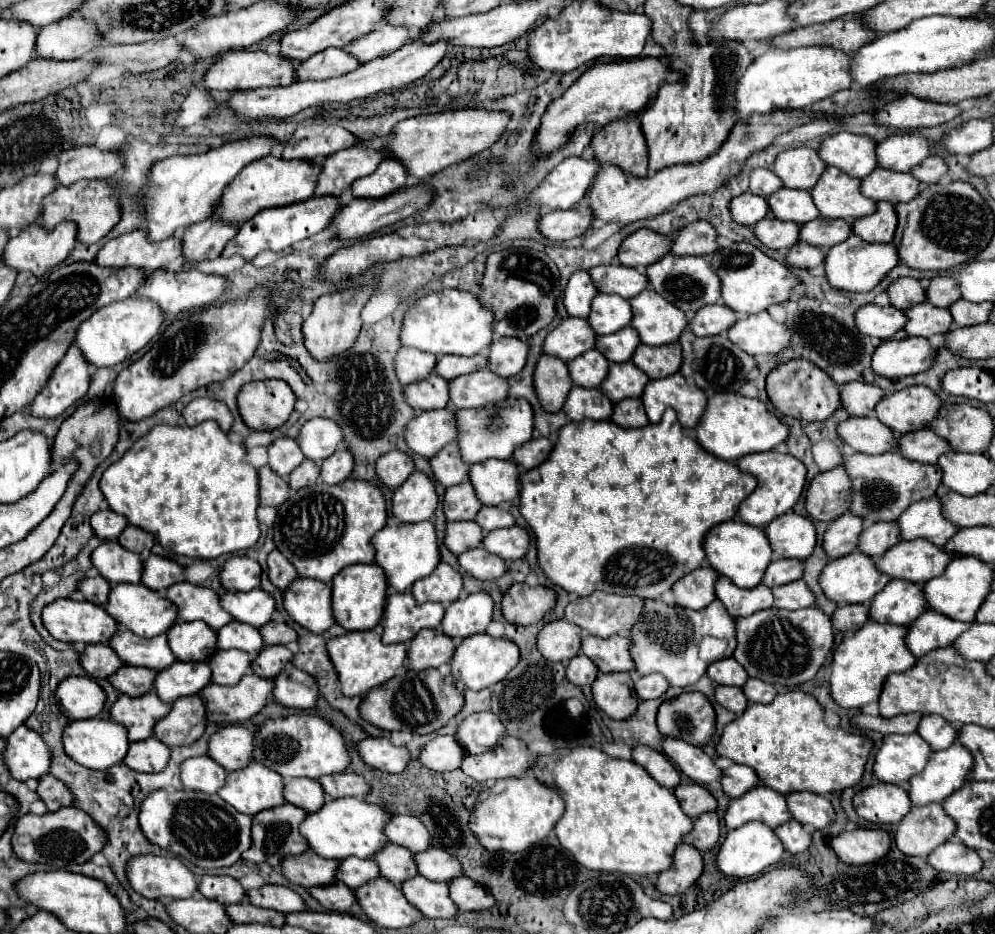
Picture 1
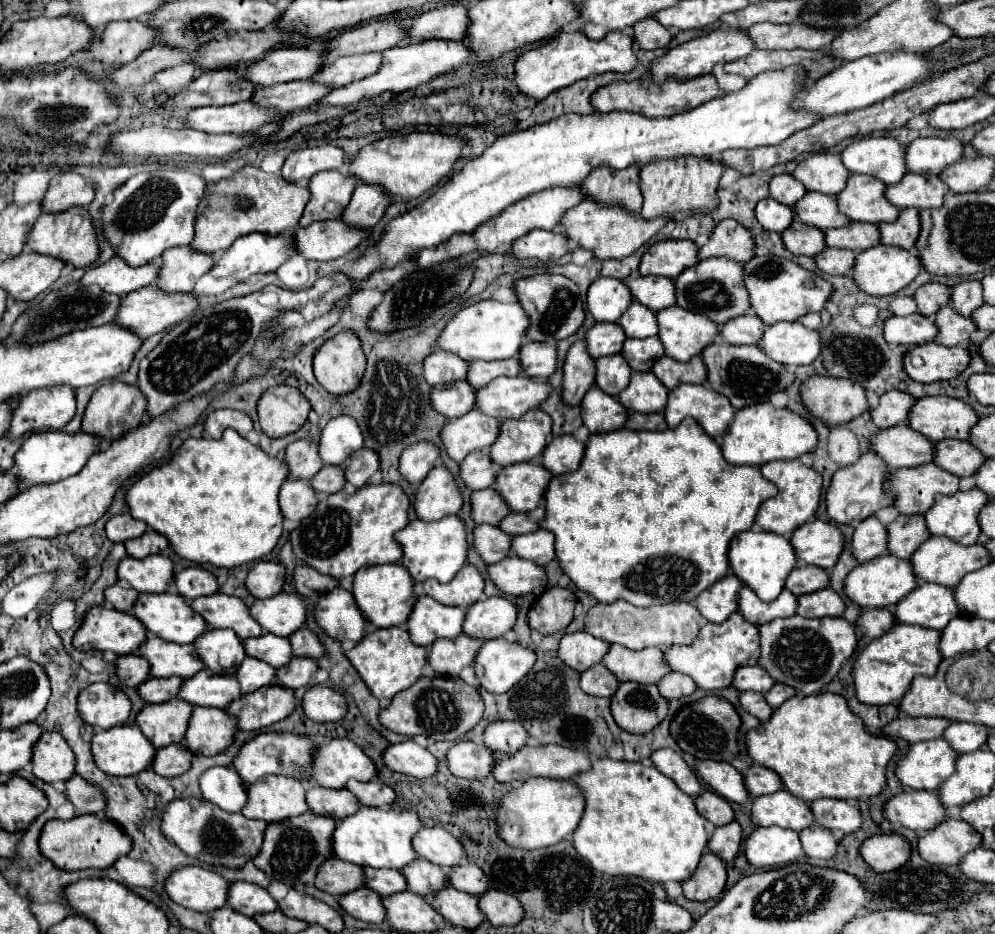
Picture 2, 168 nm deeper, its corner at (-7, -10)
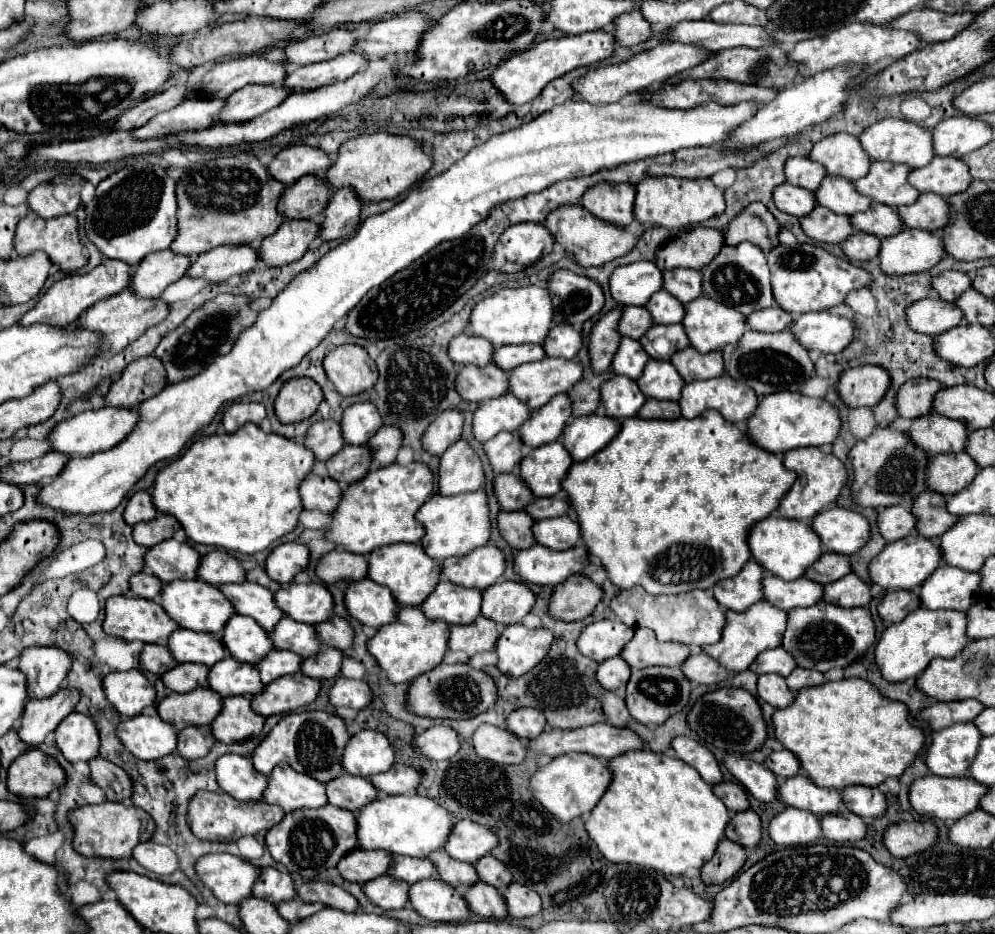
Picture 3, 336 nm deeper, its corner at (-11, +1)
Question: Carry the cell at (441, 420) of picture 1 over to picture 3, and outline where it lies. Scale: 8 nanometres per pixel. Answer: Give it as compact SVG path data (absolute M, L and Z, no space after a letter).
M514 394L488 400L474 412L474 436L476 440L486 442L498 432L516 432L530 418L530 414L532 410L528 404L518 400Z

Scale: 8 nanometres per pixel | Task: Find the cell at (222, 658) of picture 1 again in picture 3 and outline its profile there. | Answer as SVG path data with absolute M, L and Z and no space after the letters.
M272 650L260 664L260 678L264 684L276 680L276 678L282 678L282 676L288 676L288 674L296 674L300 672L300 666L302 666L304 658L296 652L290 652L290 650Z

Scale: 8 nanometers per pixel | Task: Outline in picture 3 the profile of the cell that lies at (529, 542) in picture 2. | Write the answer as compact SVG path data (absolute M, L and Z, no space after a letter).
M570 516L540 520L534 524L532 530L534 530L536 542L552 550L568 550L580 542L580 526Z

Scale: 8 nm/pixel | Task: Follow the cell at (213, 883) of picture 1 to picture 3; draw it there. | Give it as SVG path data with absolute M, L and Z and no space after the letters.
M264 868L256 886L254 886L252 896L278 904L278 902L294 900L298 894L296 894L296 886L292 882L292 876L286 870Z

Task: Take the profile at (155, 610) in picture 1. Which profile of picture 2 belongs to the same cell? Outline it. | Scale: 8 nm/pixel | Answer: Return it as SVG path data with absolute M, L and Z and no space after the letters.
M162 593L162 595L138 595L134 607L132 607L132 615L156 637L164 639L164 641L172 641L172 643L194 643L194 639L198 637L198 633L206 631L204 619L198 613L192 613L192 609L188 607L186 599L180 597L178 593Z

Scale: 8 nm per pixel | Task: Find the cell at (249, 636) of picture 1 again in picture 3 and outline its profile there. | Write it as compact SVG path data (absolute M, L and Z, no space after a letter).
M282 618L272 630L272 642L280 650L292 650L304 654L304 658L316 656L322 648L316 628L312 624L302 624L292 618Z

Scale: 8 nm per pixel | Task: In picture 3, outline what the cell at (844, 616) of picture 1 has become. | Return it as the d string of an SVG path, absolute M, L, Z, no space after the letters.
M896 590L896 592L888 592L882 598L878 612L886 624L892 624L892 622L904 620L912 610L918 610L920 606L922 606L920 596L916 592Z

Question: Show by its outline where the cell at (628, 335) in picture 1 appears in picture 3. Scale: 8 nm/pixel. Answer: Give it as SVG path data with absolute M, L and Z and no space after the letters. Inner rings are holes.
M682 324L652 326L652 330L648 330L648 334L644 334L644 338L640 338L640 342L642 342L644 350L650 354L650 358L654 358L654 360L670 360L676 350L684 350L690 344L690 340L688 340ZM656 338L666 338L670 342L670 352L668 354L662 356L662 354L658 354L654 350L654 340Z

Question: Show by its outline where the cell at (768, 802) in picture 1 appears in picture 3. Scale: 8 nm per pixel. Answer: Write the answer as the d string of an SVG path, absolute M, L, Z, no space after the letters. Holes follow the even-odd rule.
M796 774L788 780L782 780L780 788L778 788L778 800L788 806L794 806L794 808L812 810L818 816L834 814L842 806L842 798L840 798L838 790L820 788L806 774ZM826 808L834 808L834 810L826 810Z

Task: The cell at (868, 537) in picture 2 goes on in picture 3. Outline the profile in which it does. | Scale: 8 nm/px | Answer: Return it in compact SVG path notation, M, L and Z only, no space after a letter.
M892 506L884 512L878 512L878 528L886 542L906 538L910 532L914 532L916 520L918 518L912 514L912 510L904 506Z

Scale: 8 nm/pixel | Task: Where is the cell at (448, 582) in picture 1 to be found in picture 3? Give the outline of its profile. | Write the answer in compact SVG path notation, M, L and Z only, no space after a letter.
M486 544L472 550L464 558L448 558L442 564L442 576L466 588L488 588L506 570L506 556L498 546Z

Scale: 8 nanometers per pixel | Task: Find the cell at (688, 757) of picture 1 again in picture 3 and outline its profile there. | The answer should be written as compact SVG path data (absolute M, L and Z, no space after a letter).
M726 754L722 764L732 772L732 776L758 800L774 802L778 792L778 778L764 764L758 764L742 754Z

